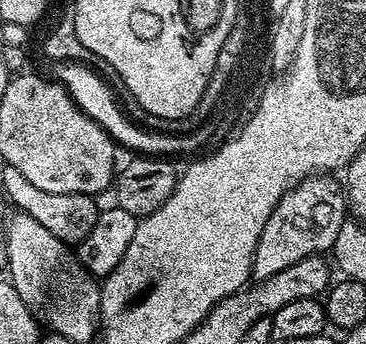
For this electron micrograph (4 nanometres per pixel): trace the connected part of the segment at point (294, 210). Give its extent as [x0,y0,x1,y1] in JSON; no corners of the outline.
[251,173,348,279]

